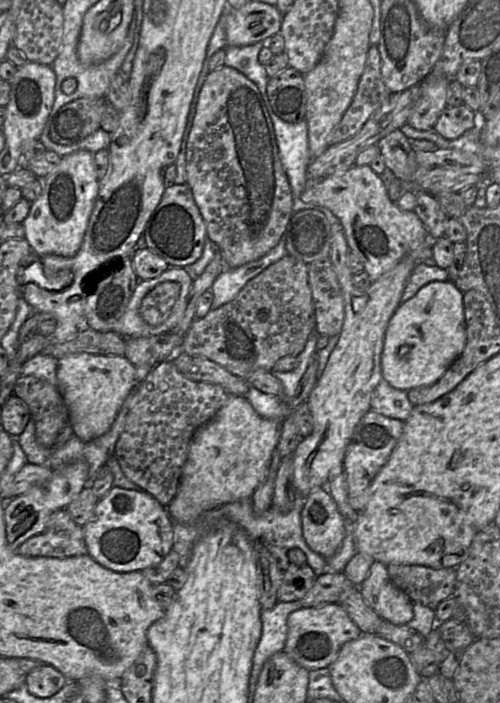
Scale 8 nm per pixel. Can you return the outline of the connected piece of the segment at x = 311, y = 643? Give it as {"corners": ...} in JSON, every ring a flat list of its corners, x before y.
{"corners":[[339,603,296,610,288,616,287,627,288,636,283,651,308,671,328,668,336,660,342,646,362,634]]}

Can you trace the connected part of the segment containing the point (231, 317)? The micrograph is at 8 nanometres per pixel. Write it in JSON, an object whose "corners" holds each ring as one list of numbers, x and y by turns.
{"corners":[[286,255,251,279,235,299,215,310,209,310,203,318,194,319,178,351,210,359,232,374,247,380,259,369,273,371,275,363,285,356,297,357,310,335,317,333,315,329,316,317,308,266,300,259]]}

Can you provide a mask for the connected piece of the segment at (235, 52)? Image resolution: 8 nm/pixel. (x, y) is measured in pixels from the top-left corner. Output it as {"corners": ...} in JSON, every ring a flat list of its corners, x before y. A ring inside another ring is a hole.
{"corners":[[262,41,245,46,227,46,225,50,224,65,233,67,253,81,258,87,262,99,267,103,266,109,273,112,266,94,269,77,264,65,259,63,258,55,261,48,265,46]]}

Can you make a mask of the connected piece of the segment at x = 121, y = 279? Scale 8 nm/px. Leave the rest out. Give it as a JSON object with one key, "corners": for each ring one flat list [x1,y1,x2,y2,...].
{"corners":[[132,254,120,257,121,262,110,260,100,267,103,274,88,292,86,303,86,326,100,332,110,332,113,324,122,316,139,281,132,264]]}

